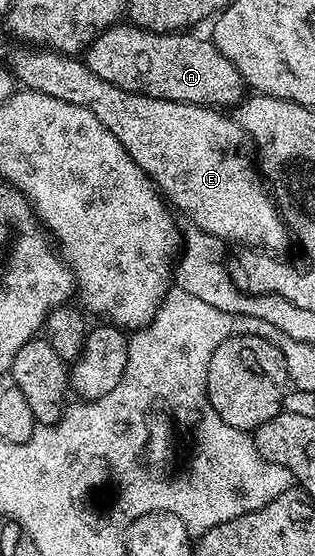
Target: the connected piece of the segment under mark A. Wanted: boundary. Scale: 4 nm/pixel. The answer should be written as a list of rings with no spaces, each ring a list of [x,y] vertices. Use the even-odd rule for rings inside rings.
[[[135,25],[122,26],[107,27],[84,52],[87,69],[106,83],[138,95],[213,105],[218,109],[237,108],[247,98],[246,78],[209,38],[188,35],[192,33],[158,34]]]

